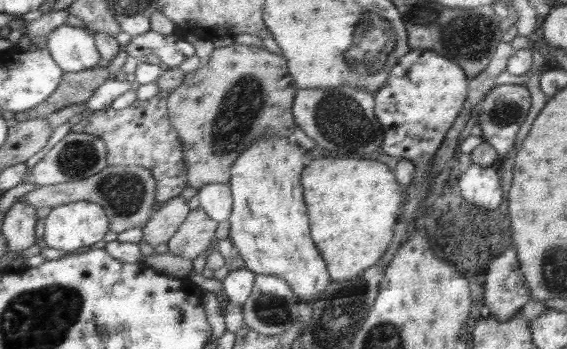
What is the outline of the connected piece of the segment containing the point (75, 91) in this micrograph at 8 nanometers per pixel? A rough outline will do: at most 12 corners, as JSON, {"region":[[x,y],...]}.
{"region":[[108,67],[65,72],[59,89],[17,122],[88,102],[113,77]]}

